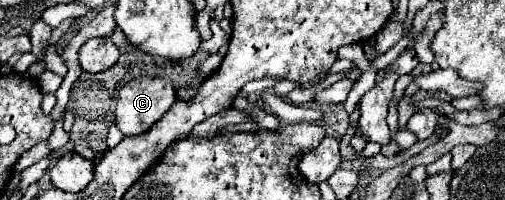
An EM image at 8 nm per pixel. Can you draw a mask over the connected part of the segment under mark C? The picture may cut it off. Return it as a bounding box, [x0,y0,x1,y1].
[116,78,176,136]

